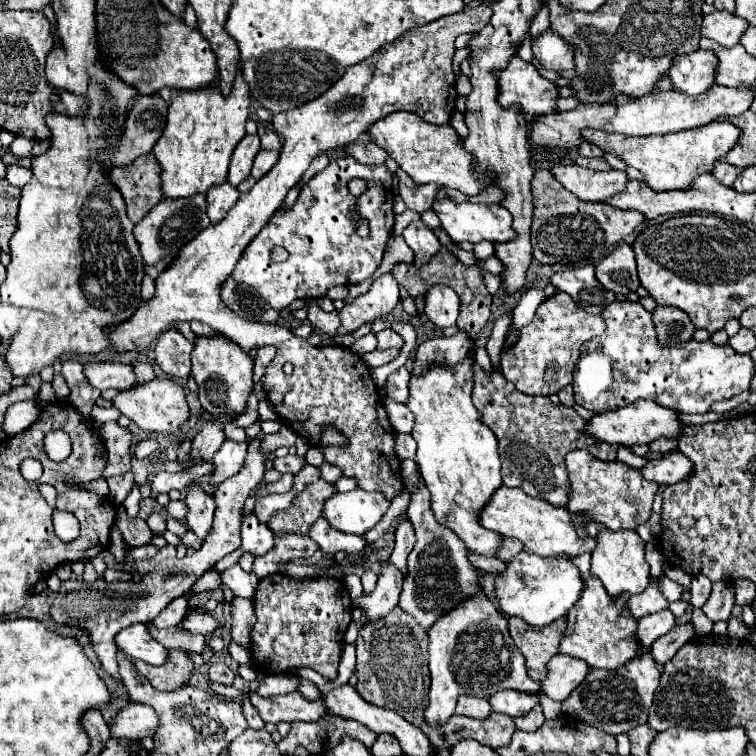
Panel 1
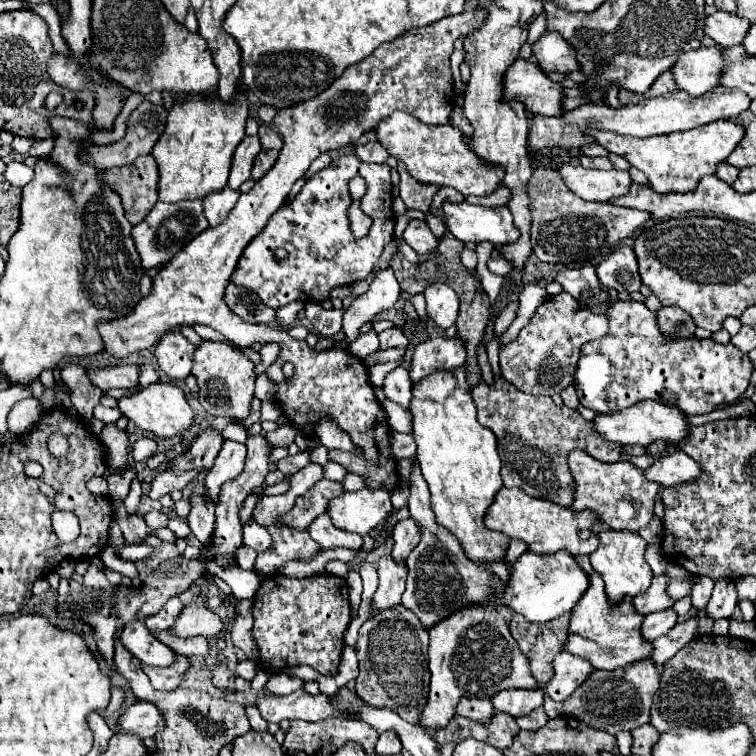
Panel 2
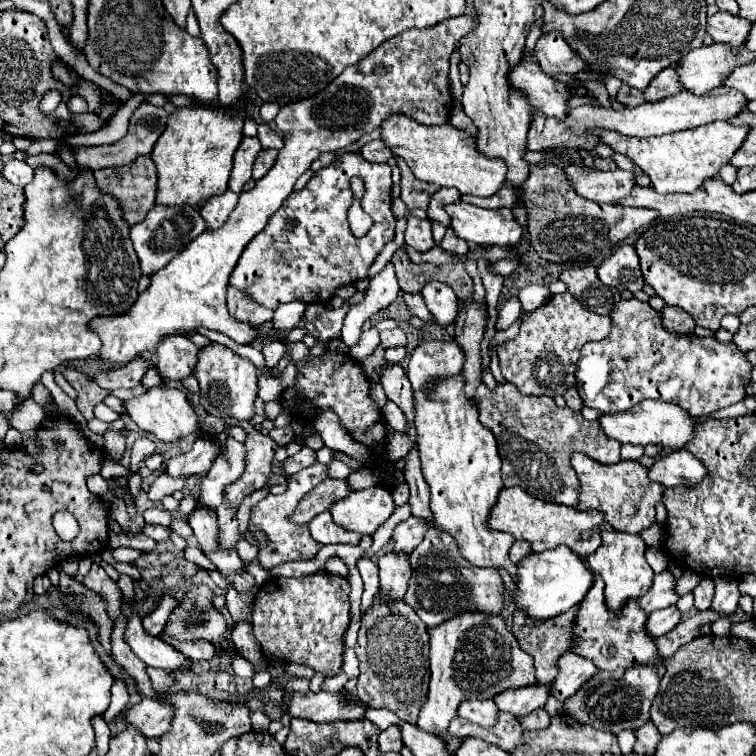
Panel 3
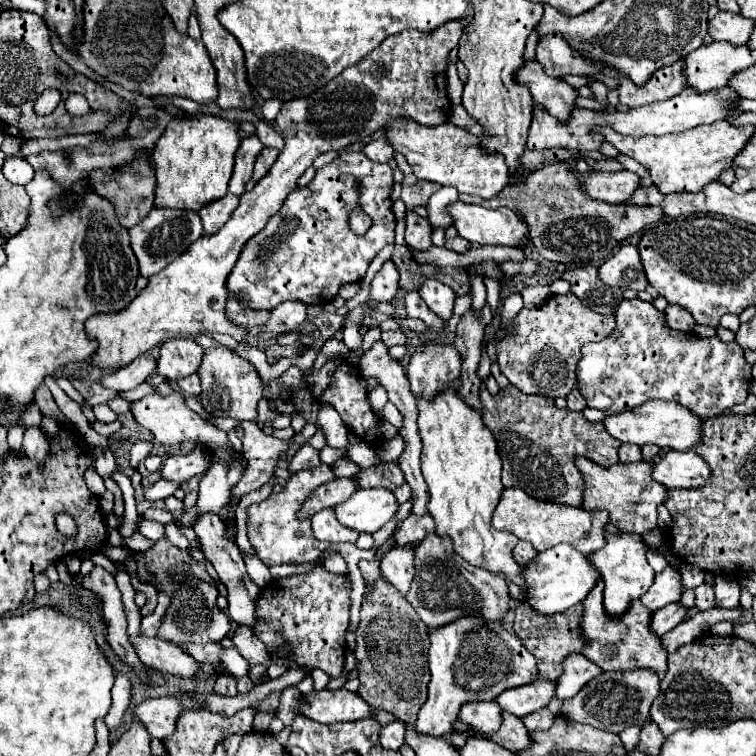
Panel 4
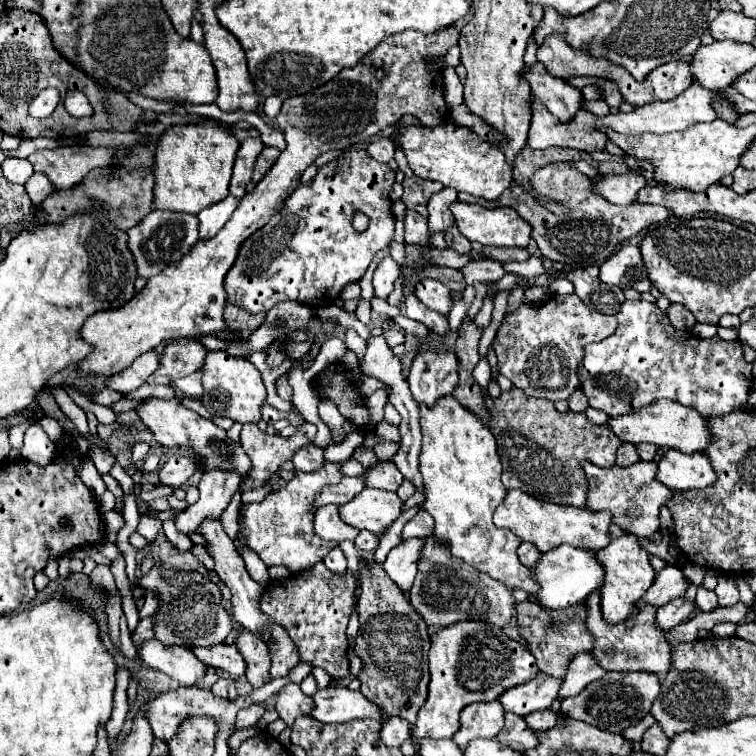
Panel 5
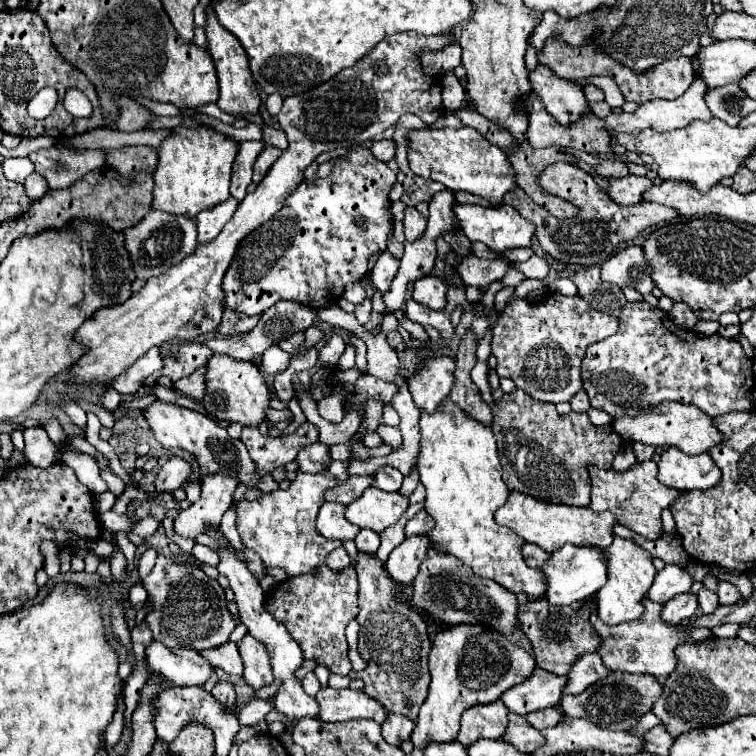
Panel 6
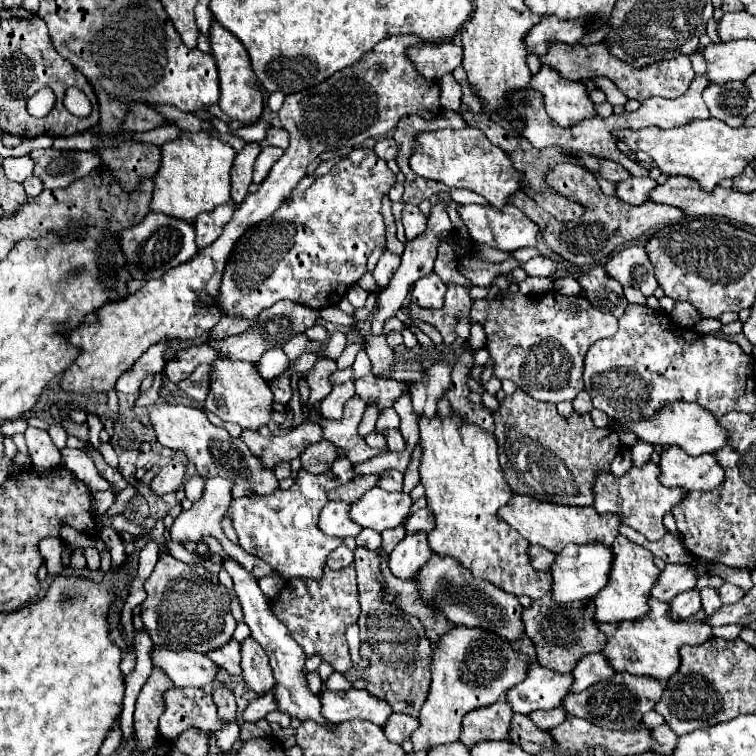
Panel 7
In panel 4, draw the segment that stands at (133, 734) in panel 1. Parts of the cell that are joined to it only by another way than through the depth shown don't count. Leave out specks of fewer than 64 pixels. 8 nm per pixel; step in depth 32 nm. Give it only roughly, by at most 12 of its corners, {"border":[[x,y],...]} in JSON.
{"border":[[178,694],[146,698],[132,716],[152,738],[174,732]]}

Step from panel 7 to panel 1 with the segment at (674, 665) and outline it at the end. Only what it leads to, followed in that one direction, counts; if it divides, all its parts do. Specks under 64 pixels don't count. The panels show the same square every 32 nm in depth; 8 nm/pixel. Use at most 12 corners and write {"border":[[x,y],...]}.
{"border":[[572,558],[584,578],[558,652],[590,668],[620,668],[642,646],[636,618]]}

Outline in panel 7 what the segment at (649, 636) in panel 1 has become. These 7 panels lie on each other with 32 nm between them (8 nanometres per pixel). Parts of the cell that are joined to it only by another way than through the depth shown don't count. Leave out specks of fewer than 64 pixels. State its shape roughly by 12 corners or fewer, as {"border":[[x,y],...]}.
{"border":[[698,590],[668,602],[672,620],[688,620],[700,610]]}

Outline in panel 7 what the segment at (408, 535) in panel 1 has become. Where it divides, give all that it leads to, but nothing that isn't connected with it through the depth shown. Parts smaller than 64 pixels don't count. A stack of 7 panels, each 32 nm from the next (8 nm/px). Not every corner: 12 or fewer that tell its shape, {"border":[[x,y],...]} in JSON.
{"border":[[428,508],[418,510],[406,522],[406,532],[430,532],[434,516]]}

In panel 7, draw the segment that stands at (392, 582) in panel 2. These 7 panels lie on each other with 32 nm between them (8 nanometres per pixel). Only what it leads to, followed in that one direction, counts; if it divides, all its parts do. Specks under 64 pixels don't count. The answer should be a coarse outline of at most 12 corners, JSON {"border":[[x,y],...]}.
{"border":[[424,532],[406,534],[390,552],[388,568],[412,580],[430,558]]}

